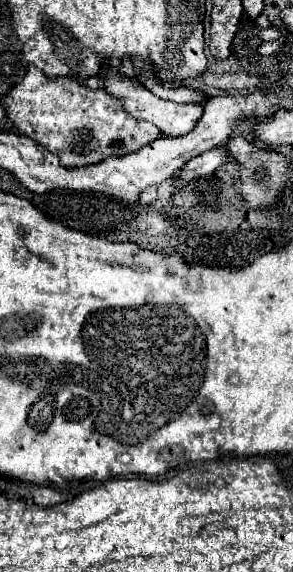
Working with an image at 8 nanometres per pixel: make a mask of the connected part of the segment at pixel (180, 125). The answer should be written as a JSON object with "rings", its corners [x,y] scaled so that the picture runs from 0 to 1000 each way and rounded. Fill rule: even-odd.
{"rings":[[[369,119],[355,122],[355,129],[341,133],[341,140],[355,143],[355,154],[369,164],[396,168],[410,178],[423,178],[430,192],[444,199],[457,199],[457,206],[471,210],[491,210],[491,213],[519,213],[526,220],[539,220],[560,234],[580,234],[580,238],[628,238],[642,231],[662,227],[669,213],[683,210],[696,189],[683,182],[594,182],[594,178],[573,178],[573,175],[553,175],[546,168],[519,164],[512,157],[498,157],[478,143],[464,143],[457,136],[437,136],[423,133],[416,126],[389,122],[389,119]]]}

